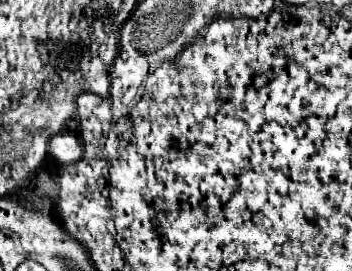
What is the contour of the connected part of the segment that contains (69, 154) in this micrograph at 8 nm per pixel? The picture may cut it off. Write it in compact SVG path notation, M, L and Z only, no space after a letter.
M65 132L65 134L59 134L59 136L51 136L49 146L51 146L51 154L61 164L77 162L83 156L83 144L81 144L77 134Z

